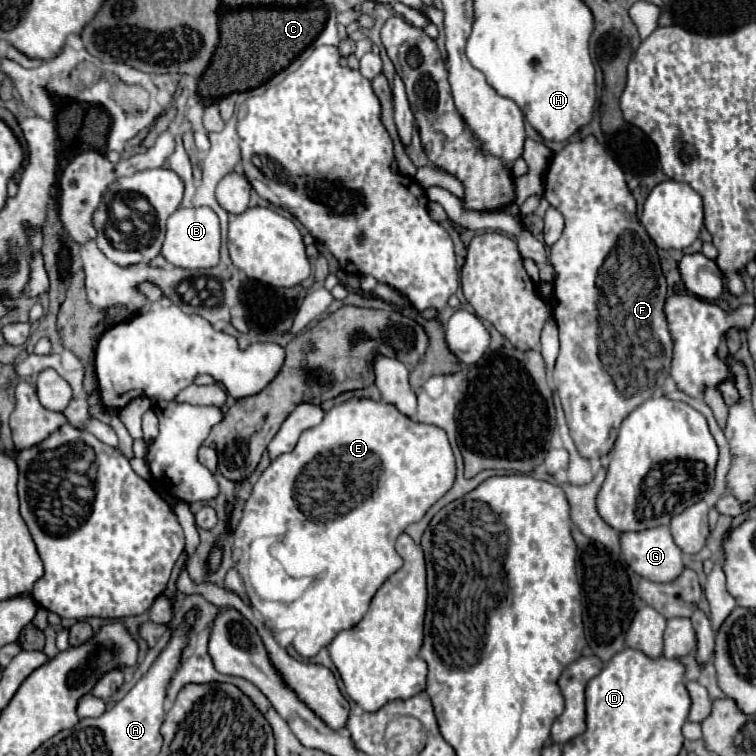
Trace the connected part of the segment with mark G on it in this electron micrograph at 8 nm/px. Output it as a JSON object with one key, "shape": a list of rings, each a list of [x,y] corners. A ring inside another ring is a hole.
{"shape":[[[660,525],[658,529],[644,529],[642,533],[622,533],[620,547],[630,569],[634,569],[640,577],[646,577],[650,581],[660,581],[660,583],[674,581],[684,569],[684,555],[674,545],[672,533],[666,525]]]}

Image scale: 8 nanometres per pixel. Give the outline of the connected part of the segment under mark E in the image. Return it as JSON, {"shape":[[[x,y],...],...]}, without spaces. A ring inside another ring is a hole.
{"shape":[[[348,399],[336,407],[332,407],[320,425],[312,427],[312,429],[306,429],[302,435],[300,435],[300,441],[296,445],[296,449],[292,453],[286,453],[286,455],[280,455],[278,459],[274,459],[266,471],[260,475],[260,479],[256,481],[254,489],[252,489],[252,495],[248,497],[248,501],[244,503],[244,511],[242,511],[242,519],[238,521],[234,533],[232,533],[232,539],[234,539],[234,545],[232,545],[232,559],[234,559],[234,567],[236,571],[240,573],[244,585],[246,585],[246,595],[250,599],[250,605],[252,609],[260,611],[266,619],[266,625],[274,631],[286,631],[286,629],[294,629],[296,635],[292,639],[292,647],[296,649],[296,653],[304,659],[308,657],[314,657],[322,647],[326,647],[340,631],[344,629],[352,629],[354,625],[358,625],[358,621],[364,617],[364,613],[368,611],[370,607],[370,601],[374,597],[374,593],[382,587],[382,583],[392,575],[396,573],[400,567],[402,567],[402,557],[396,553],[394,549],[394,541],[396,537],[406,529],[406,525],[410,523],[416,523],[424,517],[424,513],[454,485],[454,479],[456,479],[456,465],[454,465],[454,455],[452,455],[452,449],[450,449],[450,443],[448,443],[448,437],[446,433],[440,429],[440,427],[434,427],[434,425],[424,425],[424,423],[416,423],[412,421],[410,417],[402,415],[394,405],[388,405],[388,403],[382,403],[382,401],[370,401],[370,399]],[[256,537],[280,537],[278,545],[272,549],[274,557],[284,565],[284,569],[292,575],[292,577],[298,577],[298,575],[320,575],[324,573],[324,577],[316,577],[314,583],[310,585],[310,589],[296,601],[288,603],[288,605],[282,605],[282,603],[268,603],[268,601],[260,601],[258,595],[254,593],[254,589],[250,587],[248,583],[248,547],[252,543],[252,539]]]}

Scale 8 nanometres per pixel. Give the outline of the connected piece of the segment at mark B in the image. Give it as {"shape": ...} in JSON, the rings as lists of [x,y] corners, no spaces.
{"shape":[[[178,207],[168,217],[168,229],[166,239],[162,245],[162,257],[182,269],[210,269],[218,265],[220,253],[220,223],[218,215],[210,207],[198,207],[198,209],[186,209]]]}

